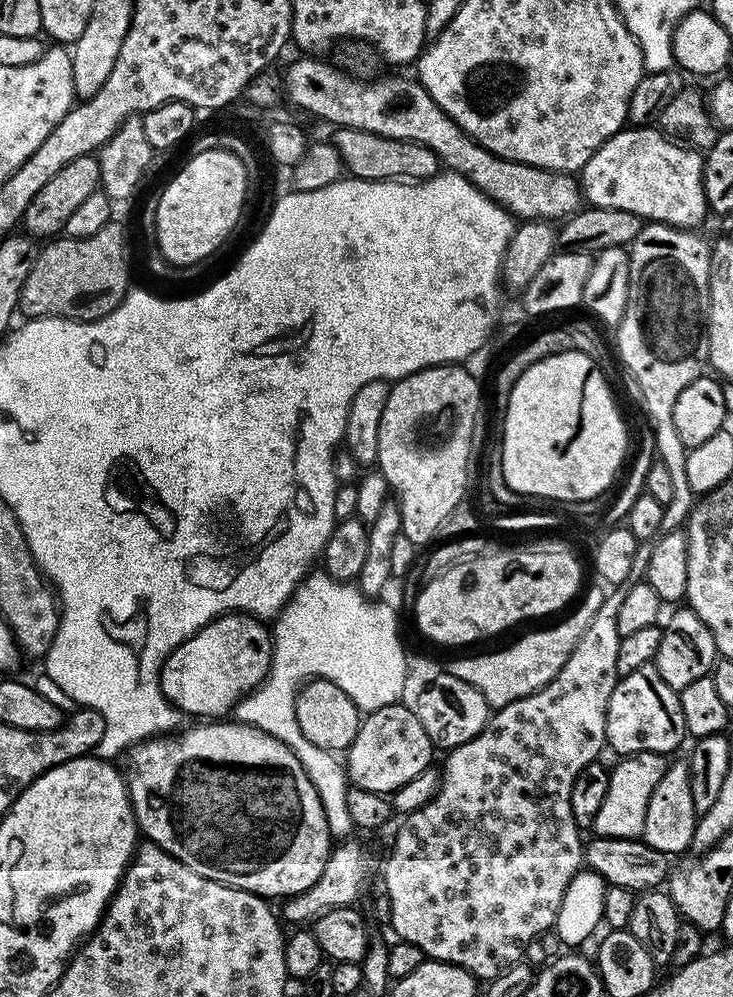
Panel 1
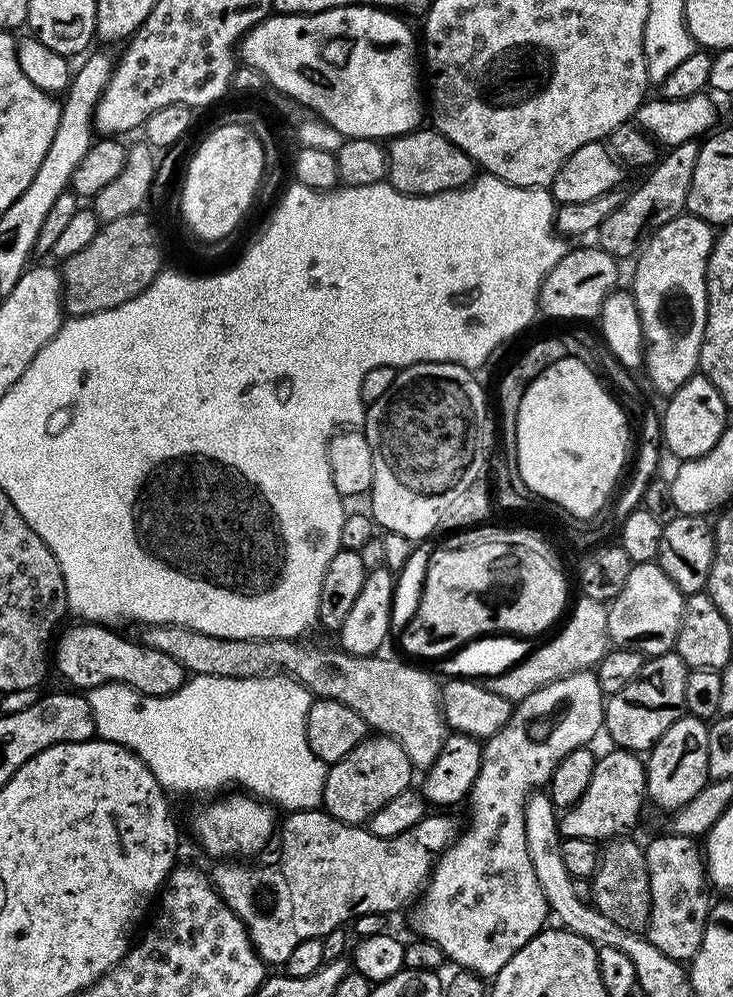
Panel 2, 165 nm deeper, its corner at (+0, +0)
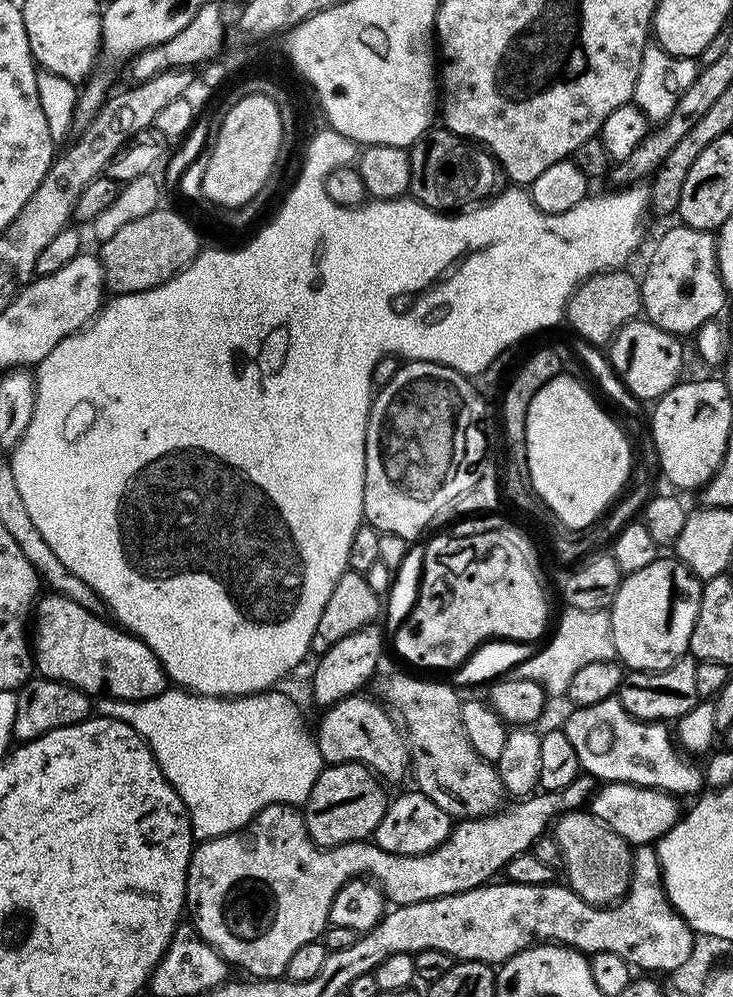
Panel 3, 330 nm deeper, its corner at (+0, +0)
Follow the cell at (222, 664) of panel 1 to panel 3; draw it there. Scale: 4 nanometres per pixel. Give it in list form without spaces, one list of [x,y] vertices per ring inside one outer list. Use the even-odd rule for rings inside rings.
[[[41,595],[34,609],[34,631],[30,636],[35,671],[43,679],[61,680],[63,684],[80,688],[93,698],[149,700],[162,694],[169,687],[170,681],[152,647],[123,627],[115,623],[107,624],[104,618],[103,615],[78,606],[78,602],[70,602],[70,598],[65,596]]]

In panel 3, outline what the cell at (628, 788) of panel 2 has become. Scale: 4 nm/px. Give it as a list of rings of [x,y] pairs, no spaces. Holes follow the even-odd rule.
[[[581,774],[574,778],[574,782],[570,782],[570,786],[566,786],[562,790],[554,790],[546,792],[537,791],[535,794],[529,795],[527,798],[516,802],[513,808],[508,808],[505,812],[500,810],[493,811],[490,816],[474,816],[471,818],[461,819],[459,822],[453,823],[452,833],[446,838],[446,842],[442,842],[442,846],[438,846],[434,850],[430,850],[426,854],[414,854],[413,856],[403,856],[402,854],[394,854],[382,850],[374,842],[368,840],[355,840],[349,844],[339,844],[333,848],[322,848],[320,845],[310,838],[310,834],[306,830],[306,822],[304,821],[304,813],[299,807],[290,804],[271,804],[266,806],[262,811],[252,819],[252,821],[243,828],[239,828],[237,832],[227,832],[225,836],[216,836],[213,840],[201,840],[192,849],[192,857],[190,858],[190,866],[188,867],[188,895],[186,897],[186,908],[189,913],[196,912],[196,920],[194,919],[194,927],[196,932],[202,939],[219,954],[219,956],[227,960],[229,965],[245,968],[247,975],[252,978],[265,980],[266,978],[274,978],[275,976],[283,977],[286,970],[286,962],[290,962],[290,958],[302,946],[306,946],[306,942],[311,940],[320,940],[328,928],[328,915],[330,914],[330,906],[334,902],[334,898],[338,894],[338,890],[342,890],[344,884],[349,884],[351,880],[357,878],[371,878],[382,889],[385,897],[393,905],[417,904],[418,902],[426,902],[427,900],[437,900],[443,896],[453,896],[454,894],[462,894],[471,888],[482,888],[493,878],[499,877],[504,871],[504,867],[510,862],[510,858],[514,858],[518,854],[529,851],[532,845],[545,835],[553,827],[556,817],[562,815],[563,812],[575,812],[583,809],[589,803],[590,797],[594,791],[593,777],[587,774]]]

